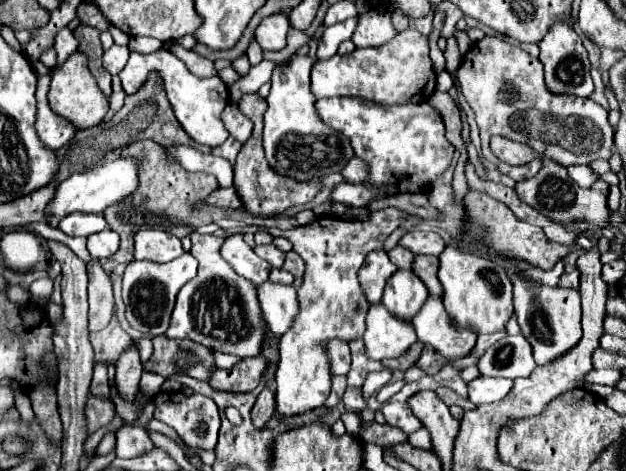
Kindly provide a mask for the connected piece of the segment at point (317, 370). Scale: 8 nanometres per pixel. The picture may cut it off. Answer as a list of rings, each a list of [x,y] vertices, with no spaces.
[[[386,207],[372,211],[366,221],[342,219],[342,217],[318,217],[314,223],[282,231],[294,245],[294,251],[304,259],[304,281],[298,289],[300,313],[296,325],[280,339],[280,363],[276,371],[276,409],[282,417],[298,415],[314,407],[324,405],[332,389],[330,359],[326,345],[332,339],[354,341],[364,335],[364,319],[368,311],[368,299],[360,285],[356,285],[356,273],[362,267],[370,251],[382,249],[386,237],[406,221],[408,213]]]

